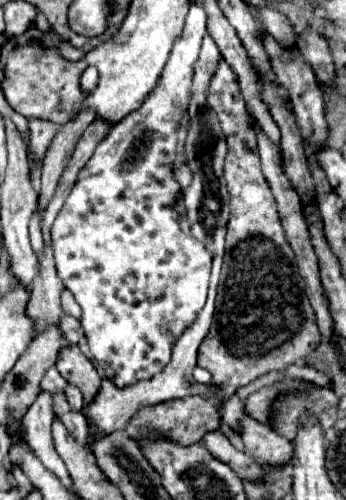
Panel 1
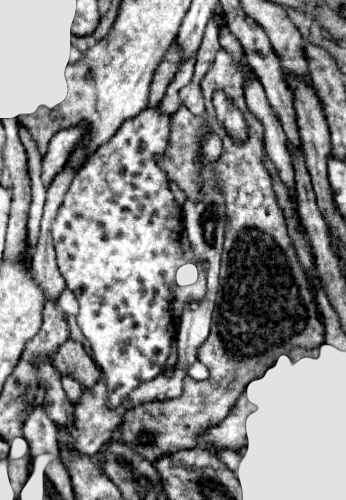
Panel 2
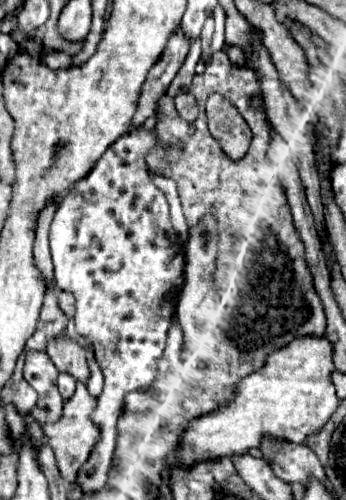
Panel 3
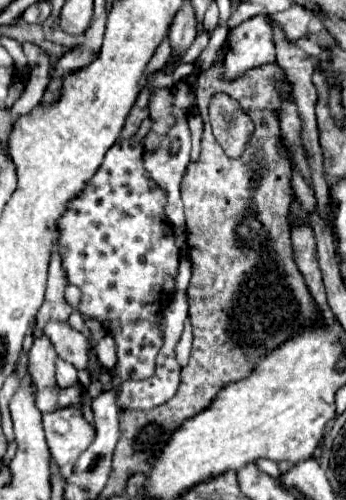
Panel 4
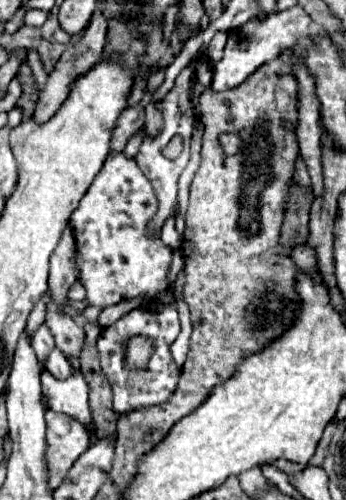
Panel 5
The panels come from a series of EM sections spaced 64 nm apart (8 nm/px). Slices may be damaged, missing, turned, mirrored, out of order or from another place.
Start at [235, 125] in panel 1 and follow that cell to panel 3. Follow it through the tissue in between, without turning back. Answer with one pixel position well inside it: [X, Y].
[267, 299]

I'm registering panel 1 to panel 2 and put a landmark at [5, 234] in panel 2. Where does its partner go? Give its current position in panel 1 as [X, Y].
[5, 234]

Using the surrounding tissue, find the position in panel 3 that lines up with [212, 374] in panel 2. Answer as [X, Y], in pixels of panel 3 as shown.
[214, 368]

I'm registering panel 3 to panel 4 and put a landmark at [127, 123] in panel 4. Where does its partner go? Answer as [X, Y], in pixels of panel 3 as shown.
[124, 128]

